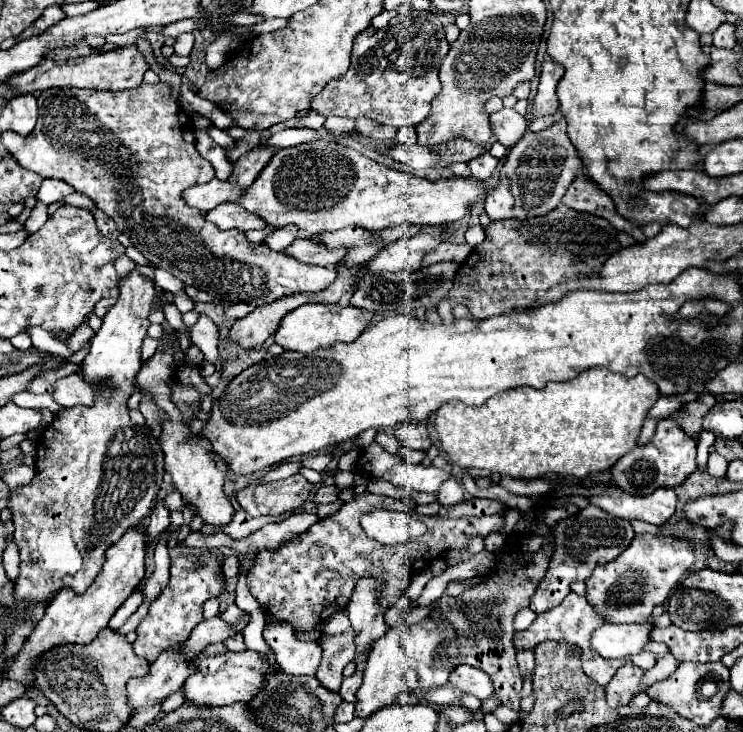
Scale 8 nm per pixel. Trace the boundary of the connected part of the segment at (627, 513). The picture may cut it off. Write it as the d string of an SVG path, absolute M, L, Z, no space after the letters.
M613 485L605 495L591 497L589 501L615 517L641 519L659 527L673 517L679 499L673 489L657 489L645 497L631 497Z

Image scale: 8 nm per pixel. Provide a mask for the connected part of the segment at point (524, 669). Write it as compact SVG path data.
M534 649L527 651L517 651L516 659L519 661L519 671L523 677L533 677L535 668Z

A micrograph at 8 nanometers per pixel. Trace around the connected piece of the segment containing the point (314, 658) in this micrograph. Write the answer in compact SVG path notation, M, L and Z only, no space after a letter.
M265 617L263 639L275 653L275 661L281 665L285 673L315 675L321 661L321 647L317 645L317 641L297 641L289 623L277 623L269 617Z

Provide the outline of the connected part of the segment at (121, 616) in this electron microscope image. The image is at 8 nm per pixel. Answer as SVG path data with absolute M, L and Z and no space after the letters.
M135 591L119 609L117 609L117 613L111 617L111 621L109 621L109 627L111 629L119 629L129 617L131 617L131 613L141 605L141 601L143 601L143 593L141 591Z

